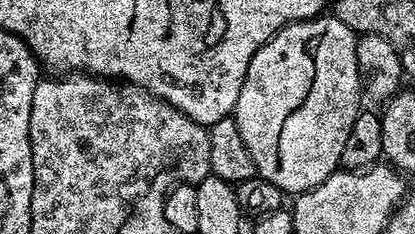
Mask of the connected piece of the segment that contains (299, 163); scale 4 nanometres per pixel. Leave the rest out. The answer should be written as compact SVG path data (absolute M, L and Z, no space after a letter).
M317 16L282 27L265 46L254 52L254 60L250 60L242 92L238 92L234 117L257 175L270 180L270 184L278 184L285 195L313 190L340 166L346 136L350 136L350 128L354 128L354 120L362 109L362 83L355 52L357 39L358 35L342 24L342 20Z

